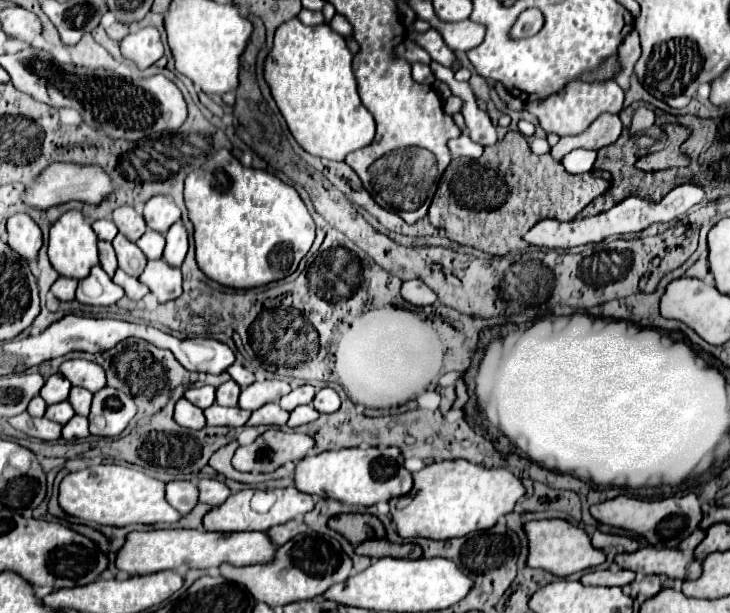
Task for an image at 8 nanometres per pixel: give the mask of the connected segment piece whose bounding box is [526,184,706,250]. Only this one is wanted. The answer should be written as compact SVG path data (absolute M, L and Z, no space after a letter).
M682 184L676 186L672 192L668 192L660 202L646 202L640 196L630 196L626 200L622 200L620 204L616 204L612 210L596 214L596 216L588 216L588 218L580 218L580 220L570 220L570 222L560 222L560 220L542 220L540 224L536 224L528 234L526 234L526 242L534 244L534 246L546 246L546 248L574 248L574 246L582 246L582 244L590 244L590 242L602 242L608 236L616 236L616 234L626 234L626 232L640 232L644 228L648 228L650 224L658 224L658 222L672 222L678 216L686 214L692 206L706 202L706 192L700 186L692 186L692 184Z

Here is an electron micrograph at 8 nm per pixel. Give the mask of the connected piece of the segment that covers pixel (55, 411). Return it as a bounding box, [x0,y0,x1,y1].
[46,400,76,426]

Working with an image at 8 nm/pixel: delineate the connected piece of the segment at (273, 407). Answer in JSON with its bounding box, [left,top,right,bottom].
[246,402,288,426]

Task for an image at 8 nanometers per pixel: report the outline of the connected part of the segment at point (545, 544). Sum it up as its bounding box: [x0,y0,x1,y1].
[524,520,606,576]

